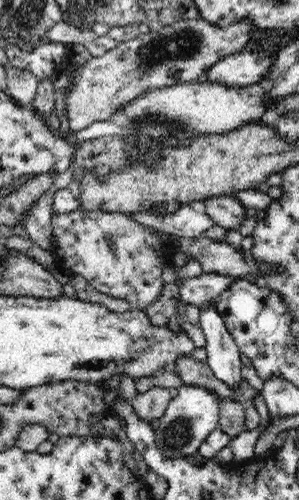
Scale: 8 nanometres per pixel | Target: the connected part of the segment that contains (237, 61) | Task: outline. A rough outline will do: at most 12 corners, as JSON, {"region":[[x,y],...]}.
{"region":[[248,50],[214,63],[204,80],[248,86],[262,80],[274,60]]}

